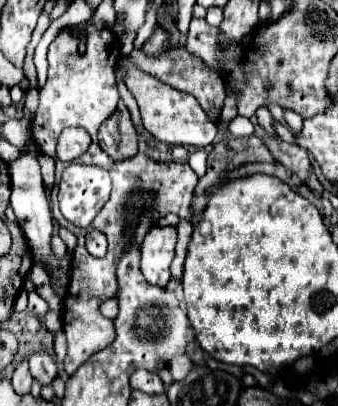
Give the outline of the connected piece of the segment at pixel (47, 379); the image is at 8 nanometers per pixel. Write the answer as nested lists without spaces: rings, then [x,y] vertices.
[[[46,352],[34,354],[30,358],[30,374],[32,374],[32,378],[36,378],[40,382],[40,386],[50,384],[56,378],[56,364],[54,364],[52,356],[48,356]]]

